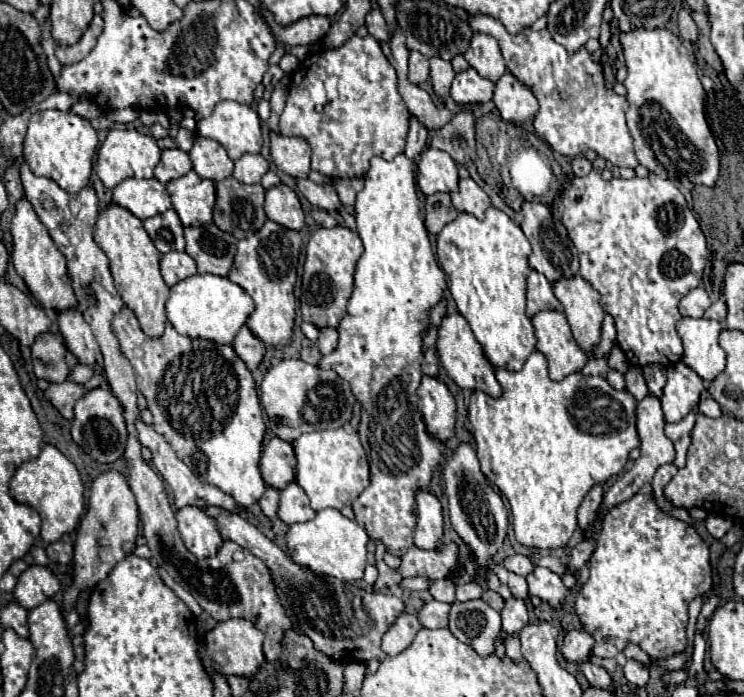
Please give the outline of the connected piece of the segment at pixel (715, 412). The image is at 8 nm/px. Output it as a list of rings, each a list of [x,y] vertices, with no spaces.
[[[706,397],[706,401],[700,403],[700,413],[704,413],[706,417],[720,417],[722,415],[720,405],[712,397]]]

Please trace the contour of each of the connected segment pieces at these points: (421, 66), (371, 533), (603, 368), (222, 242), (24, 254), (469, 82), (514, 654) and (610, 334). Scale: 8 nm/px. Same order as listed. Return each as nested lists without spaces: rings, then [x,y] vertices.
[[[410,51],[410,59],[408,59],[408,81],[412,81],[414,85],[422,85],[426,83],[430,77],[430,63],[422,53]]]
[[[398,155],[394,161],[374,157],[364,179],[366,185],[356,195],[354,205],[356,231],[364,243],[364,253],[356,265],[354,291],[348,301],[348,311],[338,325],[338,347],[330,355],[324,355],[318,367],[332,369],[344,377],[362,409],[358,435],[370,465],[370,485],[356,501],[352,501],[356,523],[366,529],[370,541],[382,541],[388,553],[402,557],[414,545],[412,533],[416,529],[416,489],[428,489],[432,493],[430,483],[434,471],[446,459],[446,443],[428,433],[416,393],[422,379],[424,331],[430,323],[430,309],[442,299],[446,277],[436,263],[432,243],[424,227],[424,211],[414,185],[414,163],[406,155]]]
[[[606,359],[588,361],[581,370],[585,376],[606,375],[606,371],[608,371],[608,361],[606,361]]]
[[[186,227],[186,253],[196,261],[198,273],[228,277],[236,257],[236,239],[230,233],[210,227]]]
[[[22,199],[16,205],[16,215],[12,219],[12,263],[16,267],[16,273],[24,279],[26,287],[30,289],[32,297],[44,307],[54,309],[60,313],[60,309],[76,309],[76,295],[72,293],[72,281],[68,277],[68,265],[66,257],[60,253],[52,237],[48,235],[48,229],[40,223],[36,211],[32,205]]]
[[[474,69],[462,71],[456,75],[450,95],[456,103],[486,103],[492,99],[494,83],[480,77]]]
[[[502,633],[502,639],[504,639],[504,643],[506,643],[506,655],[508,655],[508,659],[520,663],[524,657],[522,657],[522,653],[520,653],[519,637],[508,637],[508,639],[506,639],[506,635]]]
[[[607,313],[604,315],[604,325],[602,325],[602,329],[604,329],[604,355],[608,355],[610,347],[612,347],[614,341],[616,341],[616,327],[614,327],[612,317]]]

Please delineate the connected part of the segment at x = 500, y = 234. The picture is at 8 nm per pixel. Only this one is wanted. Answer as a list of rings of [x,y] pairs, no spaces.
[[[488,207],[484,221],[468,213],[460,213],[456,221],[448,223],[438,235],[438,263],[448,273],[450,293],[456,301],[458,313],[468,321],[476,341],[482,345],[484,357],[496,369],[520,371],[526,357],[536,349],[536,333],[530,317],[526,317],[526,277],[530,273],[528,255],[530,243],[522,229],[500,209]]]

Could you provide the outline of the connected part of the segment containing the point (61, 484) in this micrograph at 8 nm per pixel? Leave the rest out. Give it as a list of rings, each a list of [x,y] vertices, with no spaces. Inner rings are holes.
[[[44,445],[42,453],[22,463],[14,477],[10,479],[10,495],[18,503],[34,507],[42,519],[42,539],[46,543],[58,541],[64,533],[72,533],[84,513],[84,485],[80,481],[78,469],[70,459],[66,459],[54,445]]]

